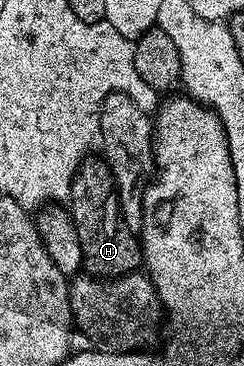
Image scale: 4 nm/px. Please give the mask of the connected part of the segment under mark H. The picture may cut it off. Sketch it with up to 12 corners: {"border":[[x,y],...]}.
{"border":[[103,157],[78,168],[66,209],[83,269],[105,280],[141,269]]}

